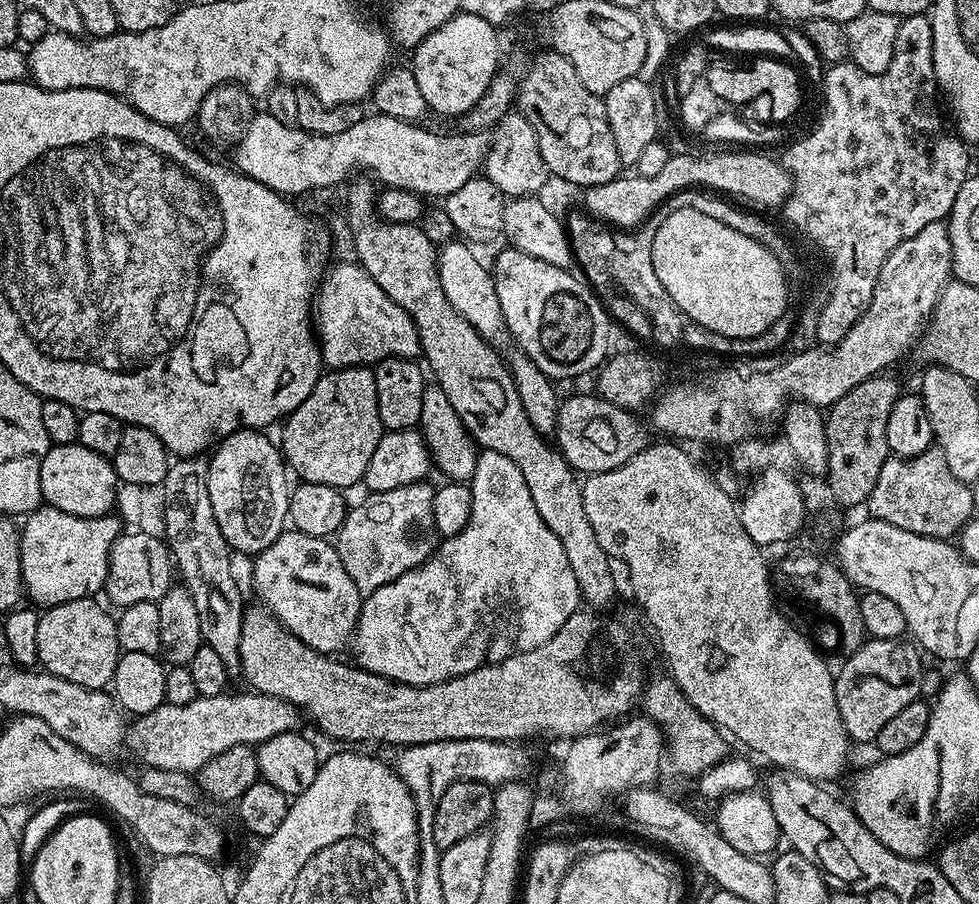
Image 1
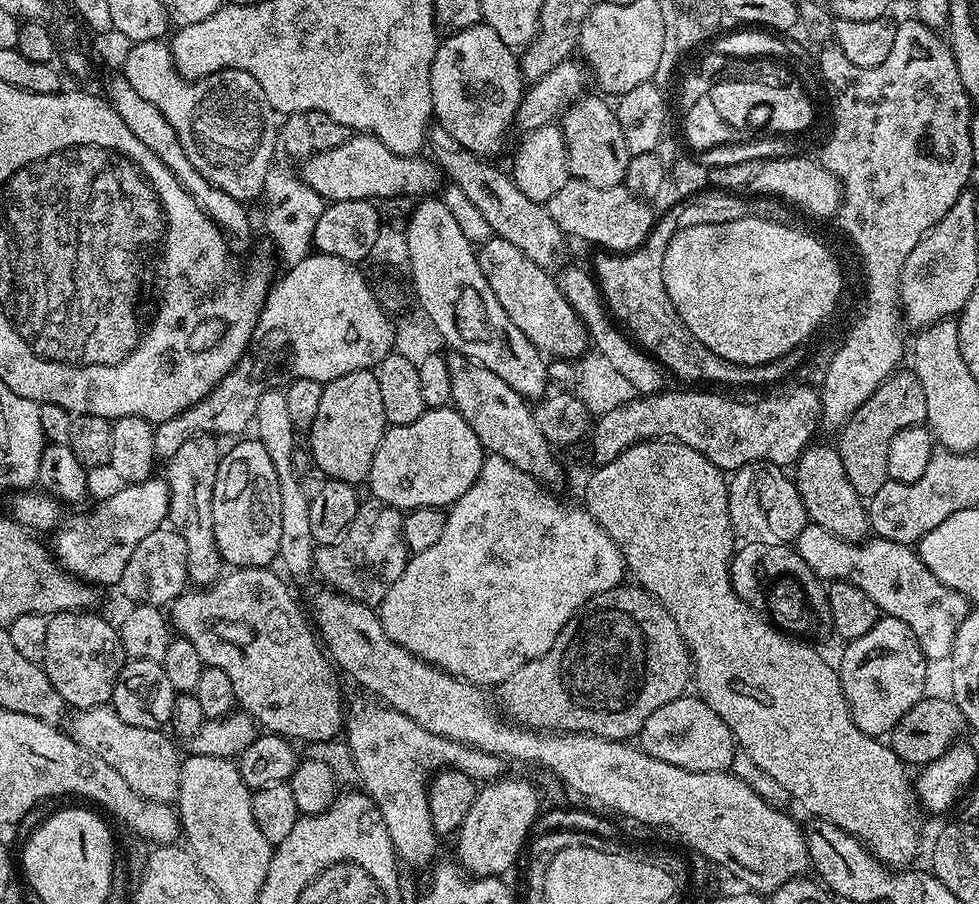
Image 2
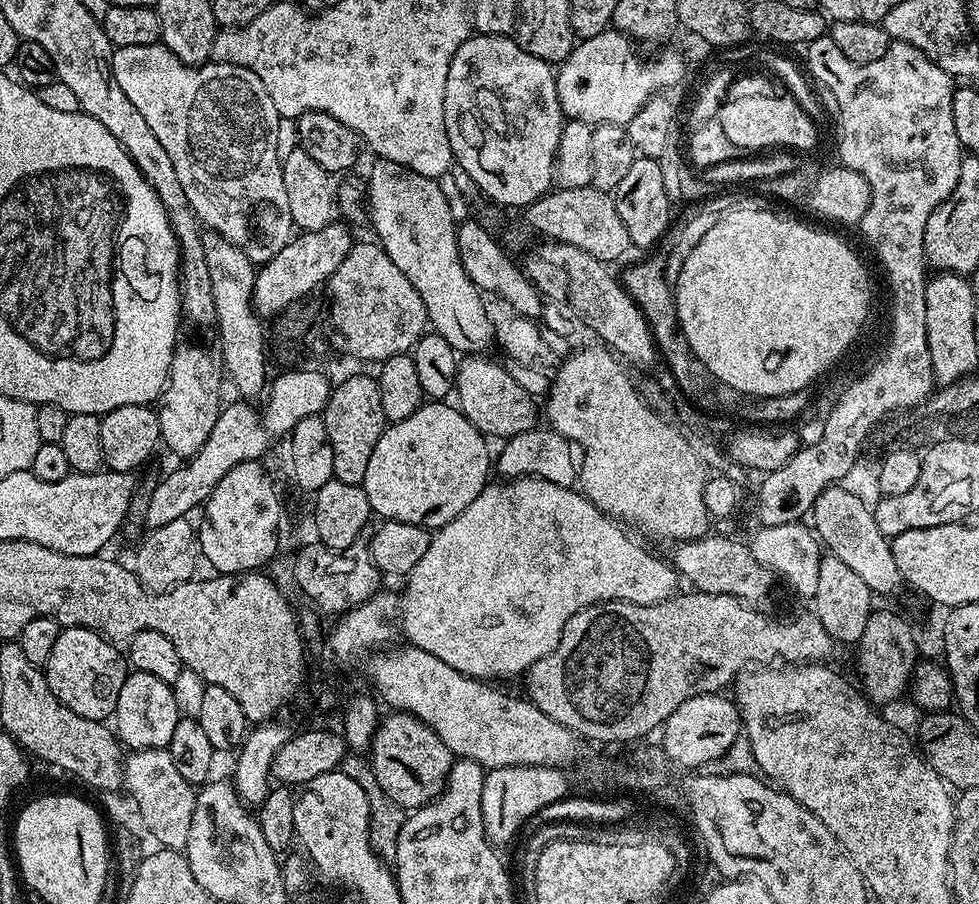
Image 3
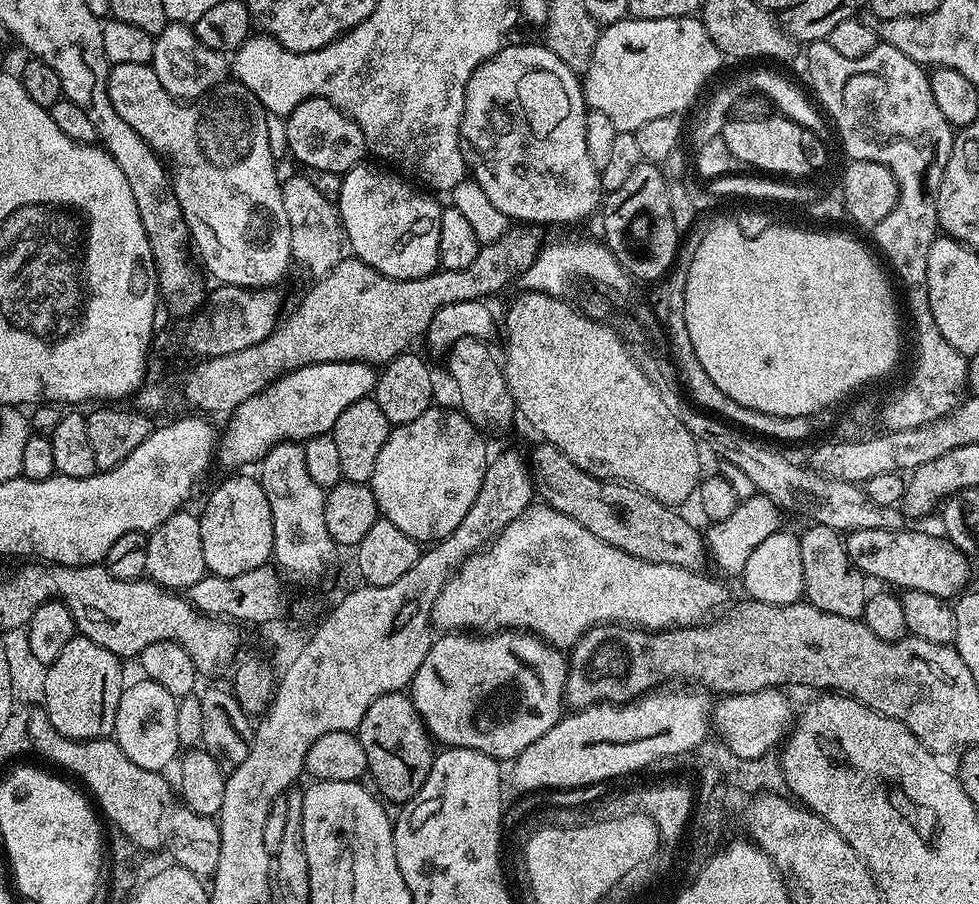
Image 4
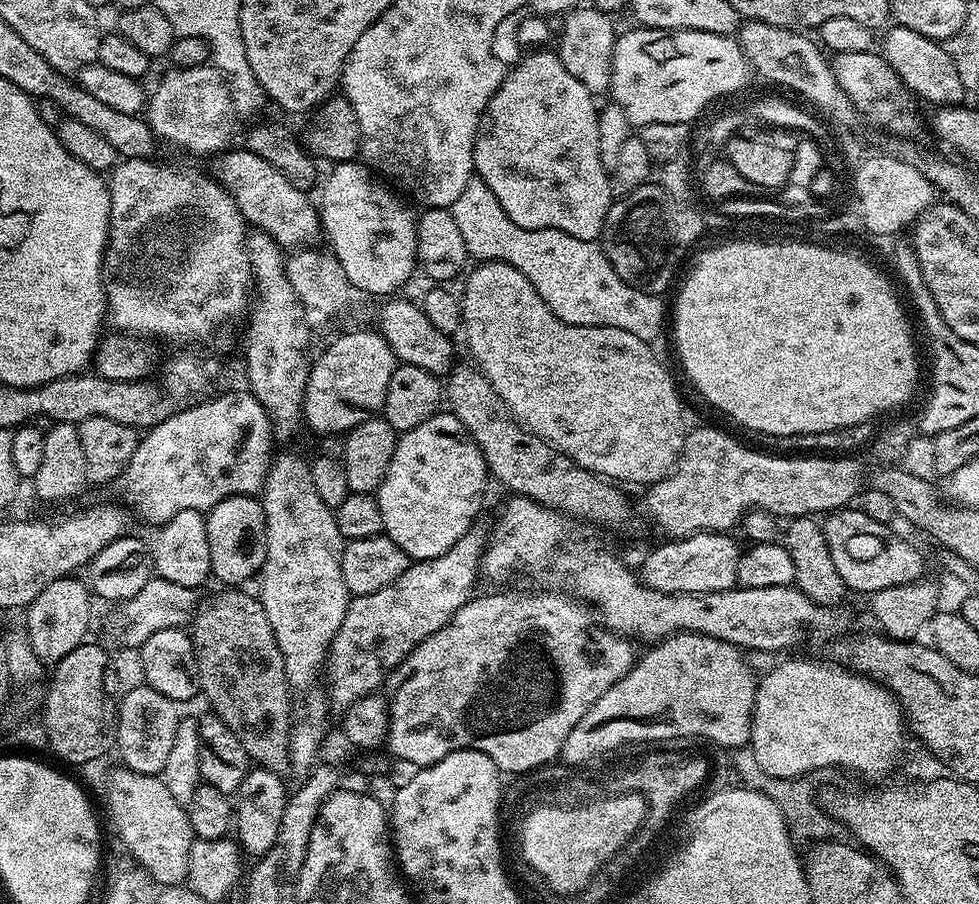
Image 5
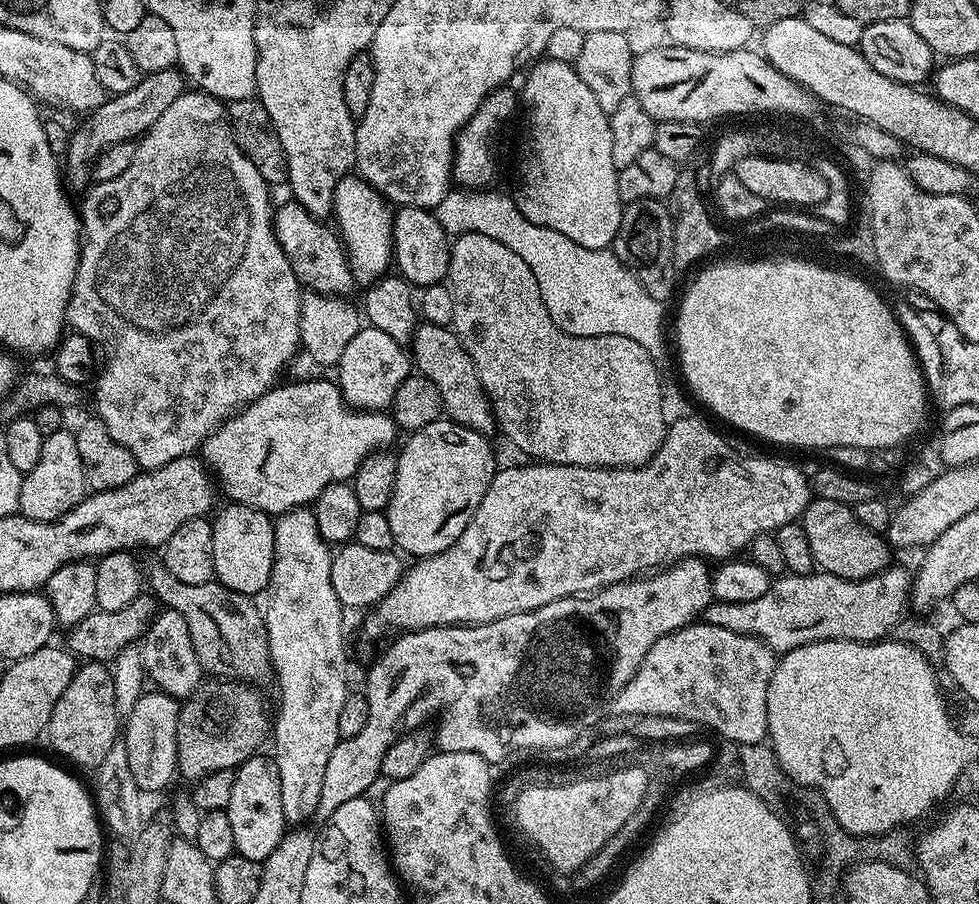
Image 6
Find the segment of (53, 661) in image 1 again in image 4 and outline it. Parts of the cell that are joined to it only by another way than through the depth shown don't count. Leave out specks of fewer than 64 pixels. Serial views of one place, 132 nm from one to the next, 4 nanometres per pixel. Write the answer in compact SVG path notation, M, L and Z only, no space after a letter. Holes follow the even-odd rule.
M75 635L62 649L62 654L54 658L54 662L47 665L45 674L44 695L42 708L49 722L60 734L71 740L103 740L111 737L116 731L116 711L118 702L122 698L126 687L124 672L120 669L121 657L114 655L110 650L98 646L98 642L90 642L90 638Z

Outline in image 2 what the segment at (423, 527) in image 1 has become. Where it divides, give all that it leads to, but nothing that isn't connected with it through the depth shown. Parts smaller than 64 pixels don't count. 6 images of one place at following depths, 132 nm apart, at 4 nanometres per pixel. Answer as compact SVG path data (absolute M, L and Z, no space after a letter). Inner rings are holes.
M361 503L354 522L336 544L321 544L314 553L314 568L334 592L341 592L351 600L362 600L369 605L379 605L386 586L393 584L408 565L410 553L404 545L402 528L404 518L399 508Z

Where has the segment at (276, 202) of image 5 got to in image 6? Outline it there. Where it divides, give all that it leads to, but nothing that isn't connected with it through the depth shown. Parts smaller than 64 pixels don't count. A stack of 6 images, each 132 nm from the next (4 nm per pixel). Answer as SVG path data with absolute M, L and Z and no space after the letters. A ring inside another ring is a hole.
M287 202L275 209L272 225L276 231L278 242L288 256L294 274L300 279L305 289L321 292L327 296L351 297L351 292L358 288L358 283L352 276L341 238L333 229L328 229L323 219L311 216L301 204Z

